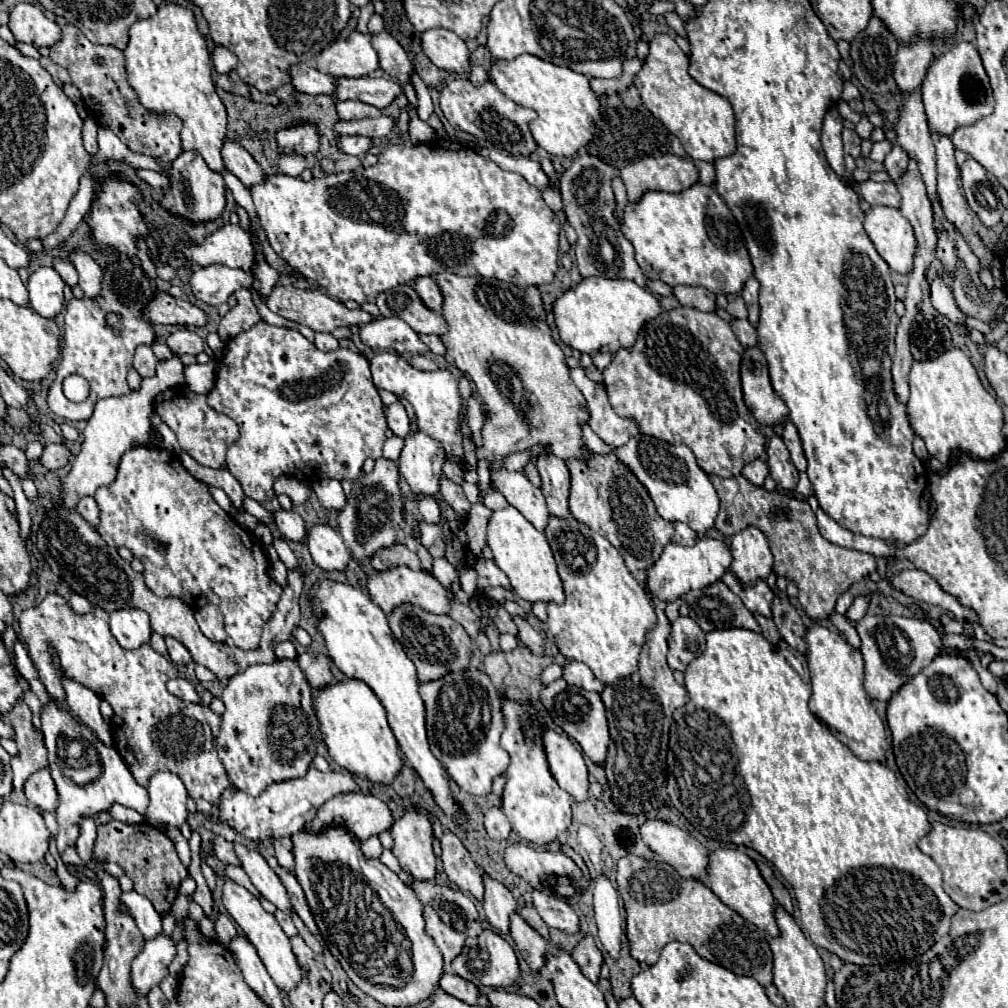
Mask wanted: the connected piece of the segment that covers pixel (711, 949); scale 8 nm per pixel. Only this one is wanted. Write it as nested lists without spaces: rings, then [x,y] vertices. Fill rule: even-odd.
[[[623,856],[617,862],[617,890],[627,912],[631,956],[637,962],[653,966],[659,960],[661,948],[677,940],[691,944],[701,958],[733,974],[755,978],[765,988],[773,982],[773,956],[767,934],[725,906],[705,884],[679,876],[665,862]]]

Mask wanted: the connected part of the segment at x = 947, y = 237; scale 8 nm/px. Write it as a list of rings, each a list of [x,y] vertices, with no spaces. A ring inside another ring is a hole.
[[[937,230],[937,256],[943,264],[943,272],[951,276],[955,276],[957,260],[961,260],[965,268],[976,269],[977,272],[981,268],[979,258],[971,252],[959,230]]]

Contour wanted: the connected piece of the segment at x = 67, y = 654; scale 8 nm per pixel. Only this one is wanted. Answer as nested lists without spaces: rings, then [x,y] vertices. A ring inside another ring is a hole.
[[[49,594],[39,606],[23,610],[19,626],[21,638],[27,642],[27,652],[51,698],[63,702],[61,676],[67,676],[91,688],[111,704],[113,720],[109,728],[115,750],[137,784],[145,786],[155,772],[167,770],[183,780],[193,800],[205,798],[211,804],[219,802],[223,790],[231,786],[215,752],[221,718],[209,706],[183,702],[167,692],[167,680],[177,678],[177,668],[171,660],[157,654],[149,644],[137,650],[121,648],[109,630],[109,614],[105,610],[93,608],[87,614],[75,614],[69,602],[59,594]],[[49,644],[55,646],[63,672],[53,668]]]

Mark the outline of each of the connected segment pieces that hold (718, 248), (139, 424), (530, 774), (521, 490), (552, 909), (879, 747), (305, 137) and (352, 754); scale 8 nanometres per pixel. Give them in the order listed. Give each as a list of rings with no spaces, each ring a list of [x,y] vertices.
[[[695,184],[679,194],[645,192],[637,204],[627,204],[621,230],[625,238],[633,244],[635,260],[641,266],[643,274],[653,280],[661,278],[669,286],[687,284],[687,286],[703,286],[713,294],[739,294],[747,278],[753,276],[753,266],[749,262],[745,242],[741,240],[743,234],[737,226],[737,220],[723,202],[723,198],[711,186]]]
[[[173,356],[167,362],[157,364],[157,374],[153,378],[143,378],[141,390],[131,392],[129,396],[113,396],[103,398],[97,402],[93,416],[87,420],[87,426],[83,430],[83,446],[81,452],[75,456],[71,472],[59,480],[61,488],[61,506],[67,510],[75,510],[77,502],[83,496],[93,496],[95,490],[103,484],[113,482],[117,478],[117,466],[119,458],[125,450],[133,448],[133,442],[145,444],[151,430],[151,414],[153,414],[153,400],[159,392],[175,386],[177,382],[183,382],[183,364],[179,362],[179,356]]]
[[[503,698],[503,716],[507,734],[501,736],[501,748],[509,752],[511,764],[505,770],[507,784],[503,790],[503,812],[509,818],[513,830],[527,842],[545,846],[557,840],[571,826],[573,798],[559,788],[549,772],[545,748],[541,740],[541,722],[529,714],[519,702]]]
[[[495,470],[491,474],[497,490],[507,498],[511,506],[515,506],[537,530],[543,530],[549,522],[549,510],[545,504],[545,496],[541,488],[535,488],[523,472],[507,472]]]
[[[533,890],[533,906],[537,908],[537,912],[549,928],[559,928],[569,934],[575,934],[579,930],[577,914],[563,898],[553,898],[541,894],[541,890]]]
[[[811,626],[805,636],[807,642],[807,664],[811,674],[813,696],[809,700],[811,712],[827,724],[827,728],[841,740],[857,758],[877,760],[885,764],[887,758],[887,736],[881,716],[877,714],[867,692],[863,688],[863,656],[859,650],[851,648],[847,640],[827,630],[825,626]]]
[[[303,124],[289,130],[277,132],[277,146],[285,154],[301,154],[309,156],[319,150],[319,134],[313,124]]]
[[[349,678],[345,682],[333,682],[313,692],[313,700],[331,758],[351,774],[365,776],[373,784],[393,784],[405,762],[401,758],[399,744],[387,724],[385,708],[373,690],[365,682]]]

